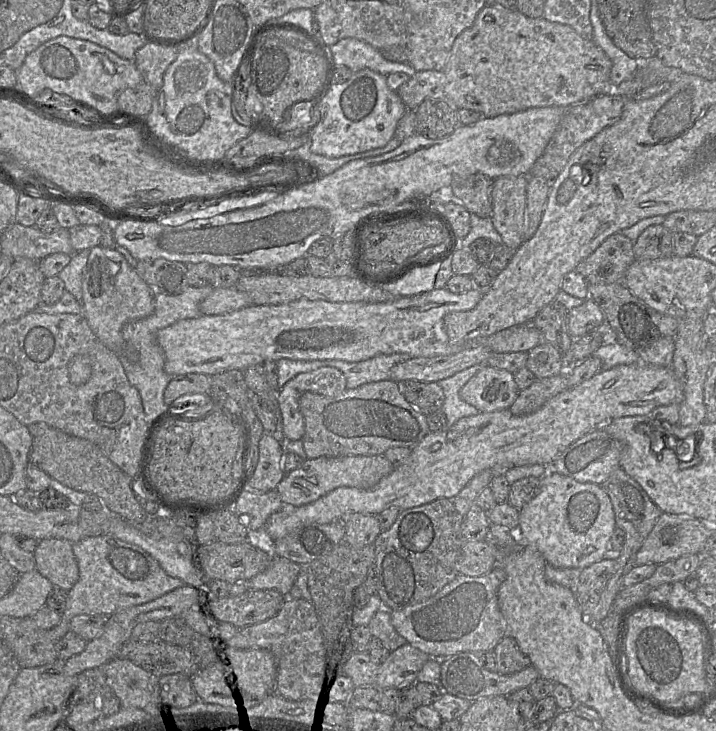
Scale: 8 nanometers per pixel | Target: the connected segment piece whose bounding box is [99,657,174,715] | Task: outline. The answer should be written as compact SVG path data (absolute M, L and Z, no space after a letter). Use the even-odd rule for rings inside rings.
M115 657L99 668L121 707L142 709L150 715L169 712L169 708L174 708L161 702L159 677L134 662Z

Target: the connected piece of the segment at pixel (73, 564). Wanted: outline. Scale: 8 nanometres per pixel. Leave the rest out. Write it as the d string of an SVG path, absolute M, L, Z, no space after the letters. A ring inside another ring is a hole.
M55 538L43 539L38 541L33 555L35 570L54 587L67 592L78 581L79 570L72 543Z

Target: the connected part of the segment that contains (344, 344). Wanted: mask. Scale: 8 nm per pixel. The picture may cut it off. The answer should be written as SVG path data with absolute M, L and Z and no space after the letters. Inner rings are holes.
M474 286L471 290L455 294L450 292L447 288L434 288L431 291L423 292L414 296L397 298L393 302L378 302L378 303L366 303L366 302L330 302L326 300L310 300L307 298L300 298L298 300L290 301L283 304L276 305L250 305L245 308L220 314L220 315L201 315L197 318L179 320L172 325L165 327L157 332L157 342L162 348L165 357L164 370L171 376L177 376L182 374L199 373L205 375L213 375L222 373L228 370L240 370L251 366L262 366L266 361L278 361L279 359L291 359L291 360L343 360L346 362L359 362L370 359L377 355L390 355L390 354L401 354L406 358L414 357L433 357L441 355L450 355L461 352L465 349L471 348L480 344L489 348L495 353L509 353L509 352L527 352L537 346L543 341L541 332L535 328L532 324L522 324L518 326L512 326L505 330L499 331L488 337L481 338L474 341L459 341L452 342L444 328L444 317L451 312L467 311L473 309L480 301L483 294L483 289Z

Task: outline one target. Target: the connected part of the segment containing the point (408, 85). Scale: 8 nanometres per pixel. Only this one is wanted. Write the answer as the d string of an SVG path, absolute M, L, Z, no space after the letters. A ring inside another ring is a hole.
M418 71L398 88L397 94L407 109L415 109L425 99L446 100L445 80L442 71Z

